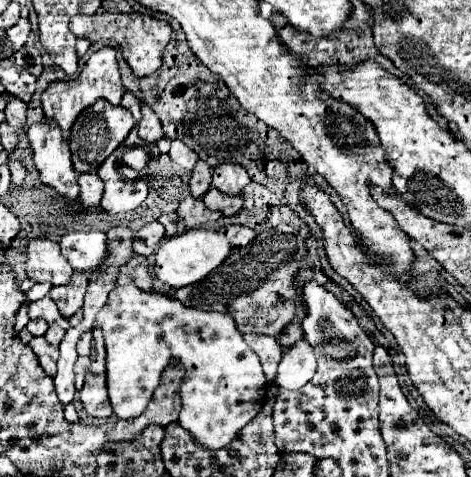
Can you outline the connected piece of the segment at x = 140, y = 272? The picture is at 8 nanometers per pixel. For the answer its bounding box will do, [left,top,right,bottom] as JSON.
[119,256,153,290]

